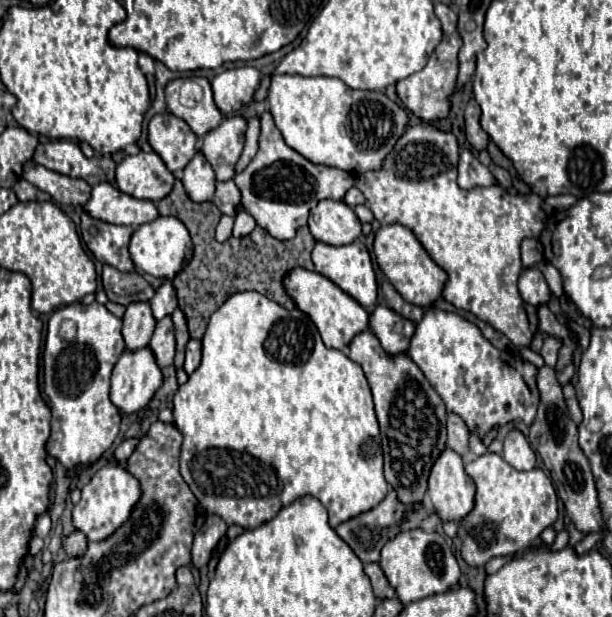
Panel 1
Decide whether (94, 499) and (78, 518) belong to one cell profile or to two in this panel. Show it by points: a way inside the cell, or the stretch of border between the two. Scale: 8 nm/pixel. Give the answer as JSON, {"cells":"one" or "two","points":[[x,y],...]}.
{"cells":"one","points":[[80,518]]}

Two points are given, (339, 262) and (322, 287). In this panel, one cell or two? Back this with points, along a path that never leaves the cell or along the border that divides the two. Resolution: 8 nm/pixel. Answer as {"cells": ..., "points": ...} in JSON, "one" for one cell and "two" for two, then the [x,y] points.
{"cells":"two","points":[[315,271],[325,276],[325,278],[329,278],[331,282],[339,286],[343,292],[347,292],[349,296],[355,298],[365,308]]}

